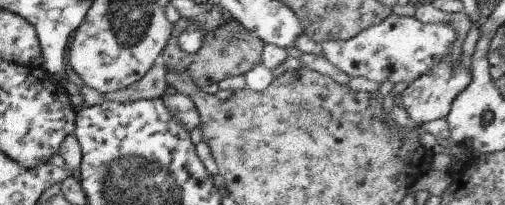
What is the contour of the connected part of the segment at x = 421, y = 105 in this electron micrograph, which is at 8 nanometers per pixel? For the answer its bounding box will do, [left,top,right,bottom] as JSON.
[397,55,470,126]

